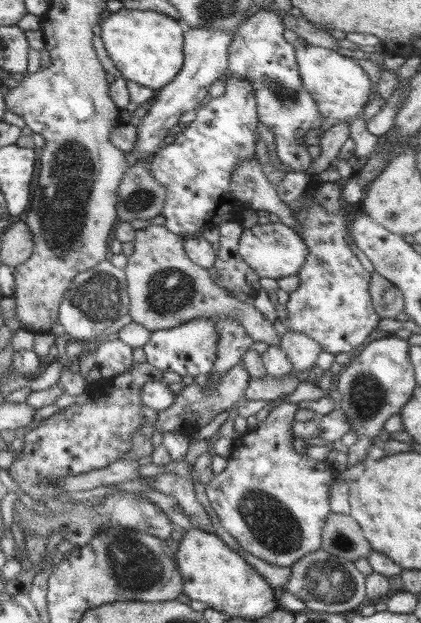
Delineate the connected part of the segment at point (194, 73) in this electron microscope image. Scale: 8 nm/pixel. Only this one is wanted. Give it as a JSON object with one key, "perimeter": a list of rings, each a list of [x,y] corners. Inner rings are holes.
{"perimeter":[[[189,27],[184,31],[184,64],[177,76],[166,84],[159,93],[153,105],[148,107],[147,114],[135,121],[139,138],[135,148],[131,150],[133,161],[144,160],[147,155],[155,154],[164,144],[168,130],[179,123],[179,117],[184,112],[197,109],[210,97],[209,86],[215,80],[224,80],[229,68],[229,48],[233,40],[233,31],[221,31],[203,27]]]}

